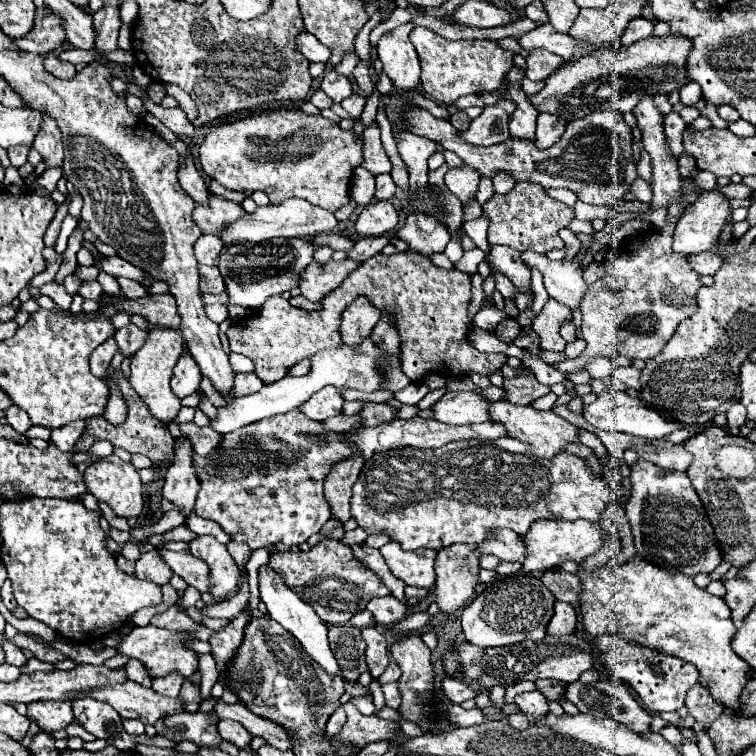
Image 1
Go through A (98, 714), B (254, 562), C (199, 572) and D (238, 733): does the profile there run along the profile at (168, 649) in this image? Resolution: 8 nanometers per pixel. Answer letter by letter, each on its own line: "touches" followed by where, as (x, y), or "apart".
A: apart
B: apart
C: apart
D: apart

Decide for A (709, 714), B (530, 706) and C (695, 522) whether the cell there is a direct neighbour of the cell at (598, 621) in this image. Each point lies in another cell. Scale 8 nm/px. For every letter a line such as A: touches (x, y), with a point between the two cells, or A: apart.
A: touches (711, 694)
B: apart
C: touches (663, 569)

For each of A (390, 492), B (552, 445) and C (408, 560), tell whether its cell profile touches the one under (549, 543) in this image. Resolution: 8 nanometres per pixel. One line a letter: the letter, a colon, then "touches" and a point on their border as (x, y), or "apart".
A: touches (560, 519)
B: apart
C: apart

